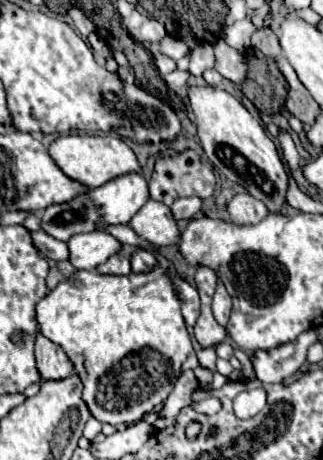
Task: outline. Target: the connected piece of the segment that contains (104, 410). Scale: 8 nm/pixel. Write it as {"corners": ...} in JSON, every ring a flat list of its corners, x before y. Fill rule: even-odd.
{"corners":[[162,267,152,273,100,275,96,271,76,271,70,279,58,283,36,307,40,333,56,343,82,379,86,401,92,417,110,425,134,425,146,413,160,407,170,395,178,375,192,353,190,335,180,313,180,299,170,285]]}

